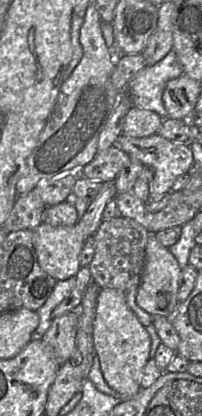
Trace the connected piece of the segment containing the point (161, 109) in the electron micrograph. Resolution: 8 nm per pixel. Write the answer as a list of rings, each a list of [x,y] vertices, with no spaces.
[[[172,49],[162,60],[146,66],[129,82],[126,94],[134,108],[151,110],[163,120],[169,118],[162,101],[168,81],[184,74],[176,52]]]

